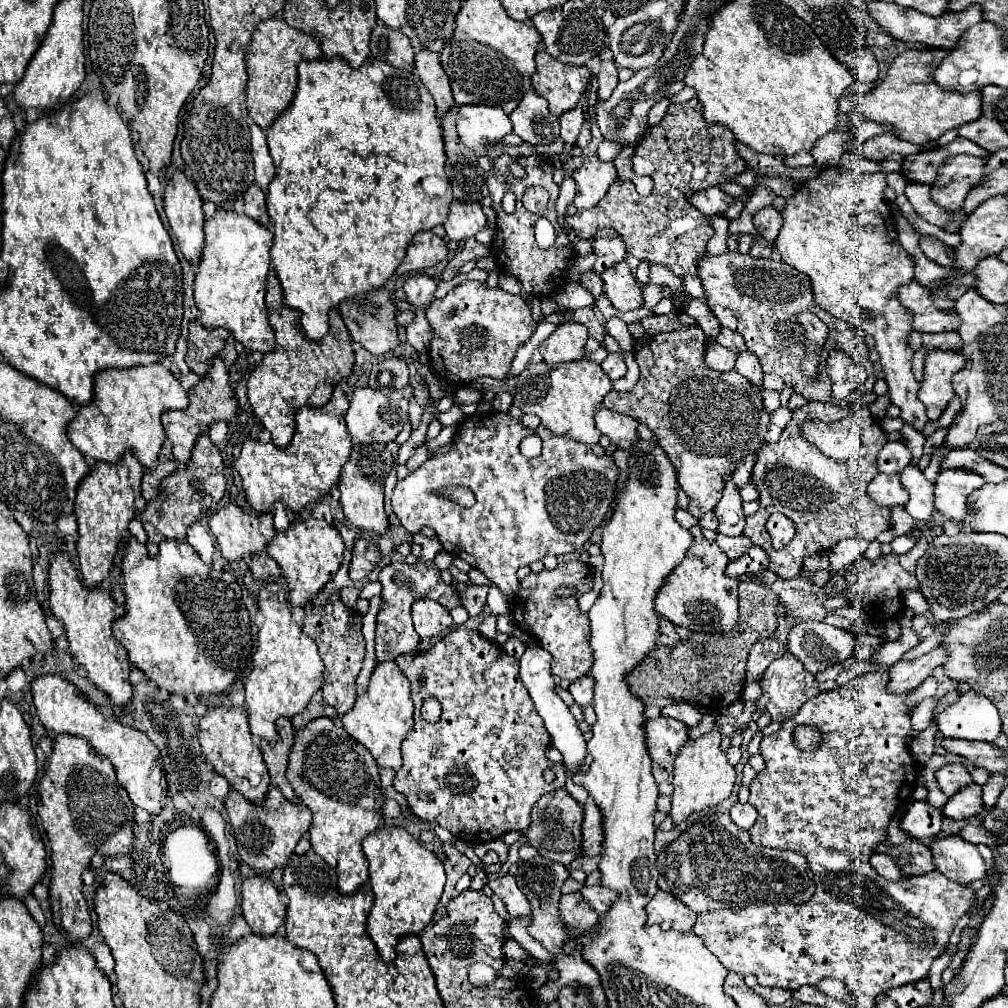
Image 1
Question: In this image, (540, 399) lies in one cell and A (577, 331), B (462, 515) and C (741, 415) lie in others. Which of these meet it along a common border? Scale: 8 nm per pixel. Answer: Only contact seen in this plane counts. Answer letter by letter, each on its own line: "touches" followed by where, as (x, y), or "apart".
A: touches (563, 363)
B: touches (564, 435)
C: touches (605, 397)

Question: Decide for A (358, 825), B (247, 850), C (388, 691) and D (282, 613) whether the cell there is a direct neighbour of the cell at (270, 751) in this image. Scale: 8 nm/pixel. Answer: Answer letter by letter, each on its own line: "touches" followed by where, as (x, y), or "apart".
A: touches (287, 767)
B: touches (283, 794)
C: apart
D: touches (276, 729)

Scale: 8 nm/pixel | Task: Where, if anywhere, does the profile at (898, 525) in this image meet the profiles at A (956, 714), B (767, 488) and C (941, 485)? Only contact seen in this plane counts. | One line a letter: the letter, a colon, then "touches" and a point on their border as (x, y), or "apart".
A: apart
B: touches (889, 525)
C: apart

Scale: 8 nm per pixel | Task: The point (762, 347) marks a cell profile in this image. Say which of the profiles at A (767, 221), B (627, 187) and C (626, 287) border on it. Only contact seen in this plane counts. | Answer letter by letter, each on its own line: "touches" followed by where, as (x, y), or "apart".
A: apart
B: touches (697, 263)
C: apart

